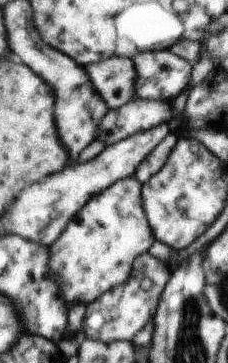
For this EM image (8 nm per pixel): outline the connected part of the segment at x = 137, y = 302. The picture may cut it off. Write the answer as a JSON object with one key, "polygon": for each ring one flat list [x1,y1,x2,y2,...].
{"polygon":[[143,253,133,262,132,275,125,283,104,292,98,300,87,303,81,330,85,337,105,343,132,341,136,332,153,320,158,300,170,278,169,268,164,261,158,261,150,254]]}

